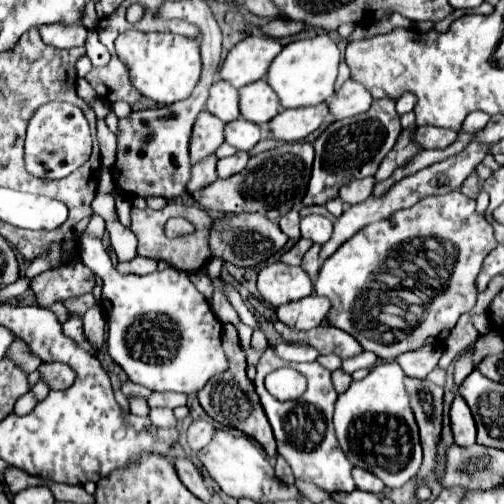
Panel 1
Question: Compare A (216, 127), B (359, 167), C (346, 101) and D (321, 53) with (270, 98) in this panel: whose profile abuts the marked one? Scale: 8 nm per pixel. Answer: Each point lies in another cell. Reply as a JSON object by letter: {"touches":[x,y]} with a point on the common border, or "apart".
{"A":"apart","B":"apart","C":"apart","D":{"touches":[275,92]}}

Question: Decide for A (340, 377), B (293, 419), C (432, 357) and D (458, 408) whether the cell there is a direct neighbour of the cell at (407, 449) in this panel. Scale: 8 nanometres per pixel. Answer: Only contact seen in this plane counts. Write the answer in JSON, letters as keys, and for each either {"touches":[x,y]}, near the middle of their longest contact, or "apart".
{"A":{"touches":[346,388]},"B":{"touches":[335,434]},"C":{"touches":[400,367]},"D":"apart"}

